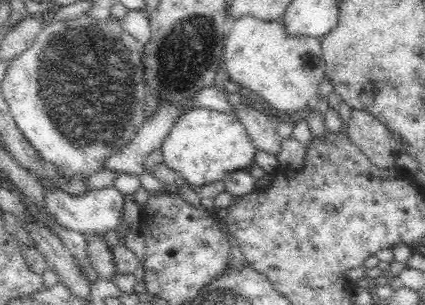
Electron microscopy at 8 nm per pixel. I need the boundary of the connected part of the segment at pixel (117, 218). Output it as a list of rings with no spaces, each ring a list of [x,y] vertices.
[[[114,186],[103,189],[92,190],[86,195],[78,197],[70,196],[65,191],[56,188],[43,187],[43,209],[47,211],[56,222],[68,230],[83,234],[102,234],[118,229],[123,224],[124,194],[120,193]]]

